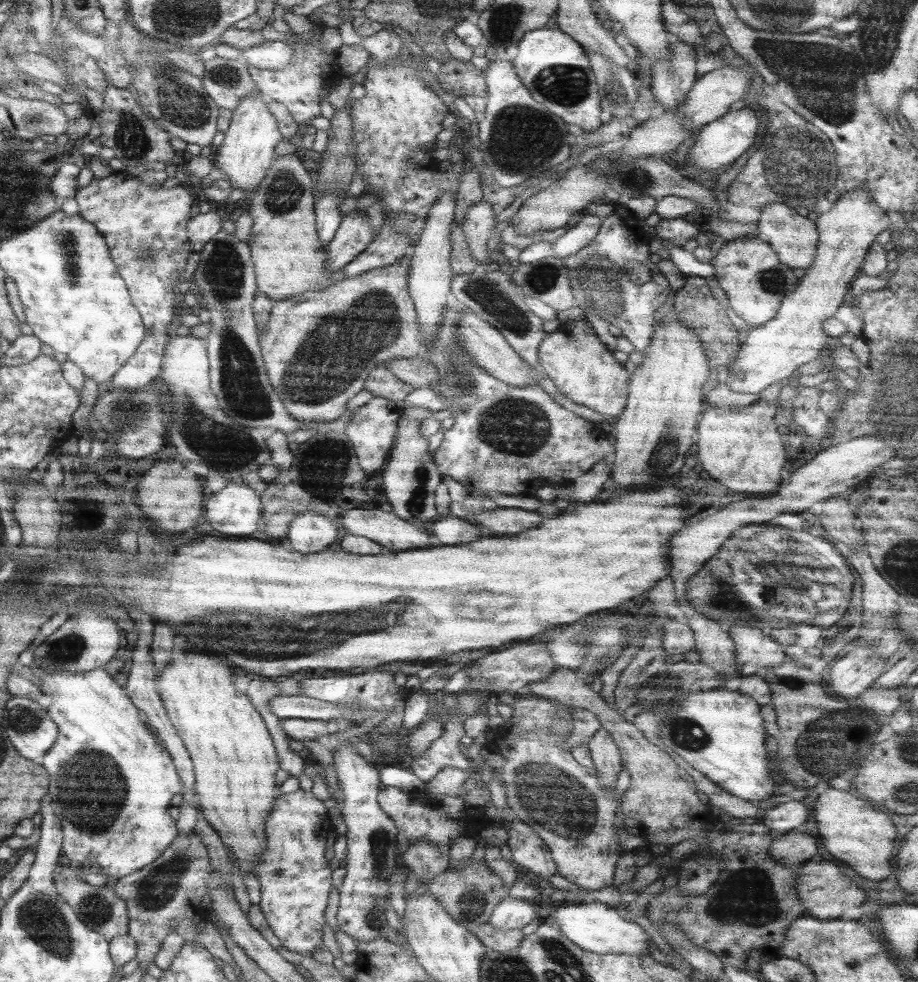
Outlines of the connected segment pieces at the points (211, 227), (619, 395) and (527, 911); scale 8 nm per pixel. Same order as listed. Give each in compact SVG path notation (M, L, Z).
M220 207L205 214L199 213L192 217L186 225L188 242L191 252L200 252L204 245L217 233L221 231L224 214Z
M587 319L546 334L540 344L538 358L541 373L552 380L561 395L574 403L590 408L611 421L625 410L631 374L599 340Z
M506 896L496 905L487 922L498 930L522 929L539 918L536 908L534 902Z

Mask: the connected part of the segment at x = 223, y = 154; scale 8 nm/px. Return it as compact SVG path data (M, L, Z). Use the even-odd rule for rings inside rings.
M257 91L249 94L232 110L231 123L224 133L224 142L215 148L214 161L222 174L228 176L233 188L244 191L245 198L255 194L255 190L265 177L266 170L277 156L274 148L283 140L275 118L267 109L266 103L261 99L262 94Z

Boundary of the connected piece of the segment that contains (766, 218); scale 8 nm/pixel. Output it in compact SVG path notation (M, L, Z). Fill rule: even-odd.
M769 202L760 210L756 222L757 235L767 242L778 255L779 261L791 269L805 268L814 260L819 239L816 223L808 217L798 214L791 206L783 202Z

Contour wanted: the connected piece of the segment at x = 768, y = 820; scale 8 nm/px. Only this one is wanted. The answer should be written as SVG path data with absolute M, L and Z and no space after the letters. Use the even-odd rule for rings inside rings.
M790 800L786 804L770 806L768 808L764 806L764 810L768 810L764 814L764 826L768 826L768 830L774 834L784 834L792 828L798 828L806 820L810 820L810 812L804 802ZM770 806L774 806L774 808L770 808Z

